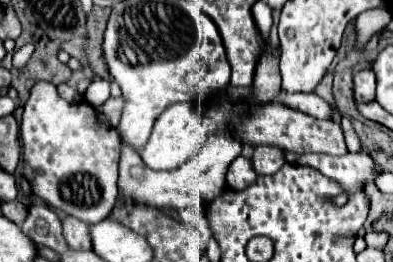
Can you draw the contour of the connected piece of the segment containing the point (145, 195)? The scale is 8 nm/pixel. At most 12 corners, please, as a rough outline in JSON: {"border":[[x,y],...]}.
{"border":[[121,133],[121,201],[205,207],[243,155],[231,133],[207,135],[175,171],[147,169]]}

